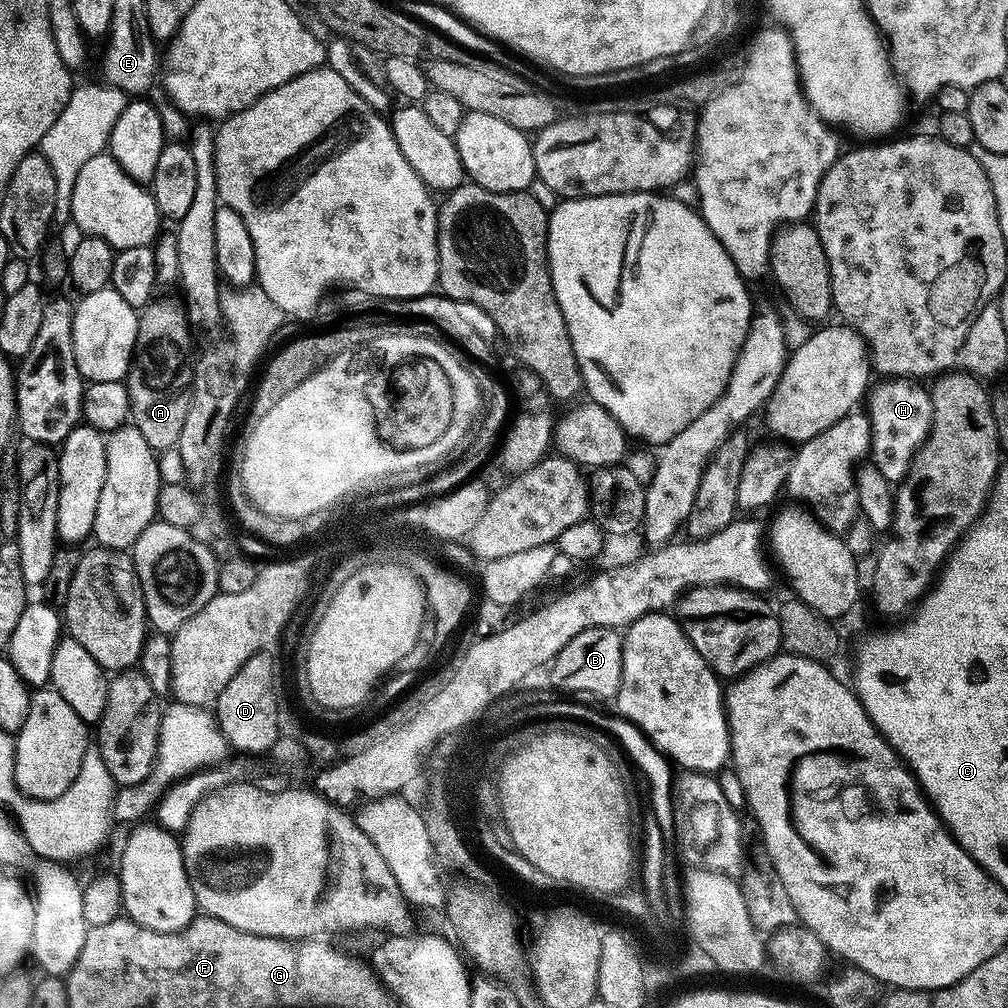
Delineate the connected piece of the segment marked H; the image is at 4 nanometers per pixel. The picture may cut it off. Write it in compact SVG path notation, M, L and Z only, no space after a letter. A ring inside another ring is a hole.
M884 378L866 396L866 415L872 427L870 463L878 466L892 485L899 485L928 431L932 429L932 393L916 378Z

